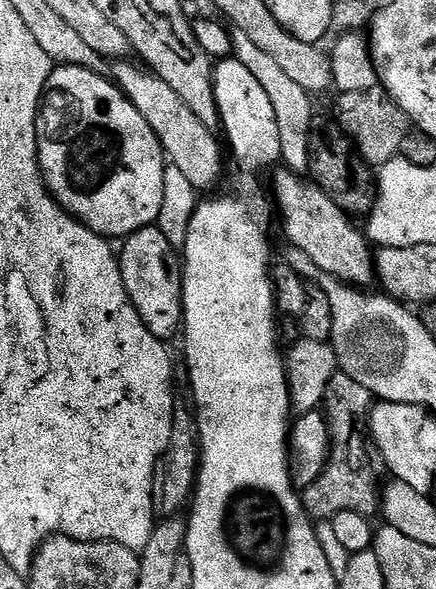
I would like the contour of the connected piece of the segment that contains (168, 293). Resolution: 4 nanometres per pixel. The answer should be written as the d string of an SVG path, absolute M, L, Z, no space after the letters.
M156 227L138 229L122 242L123 250L118 250L119 270L125 283L125 291L133 303L133 307L141 315L145 327L154 335L158 341L171 343L171 340L178 338L181 333L181 312L183 309L183 266L180 254L172 246L165 235Z

